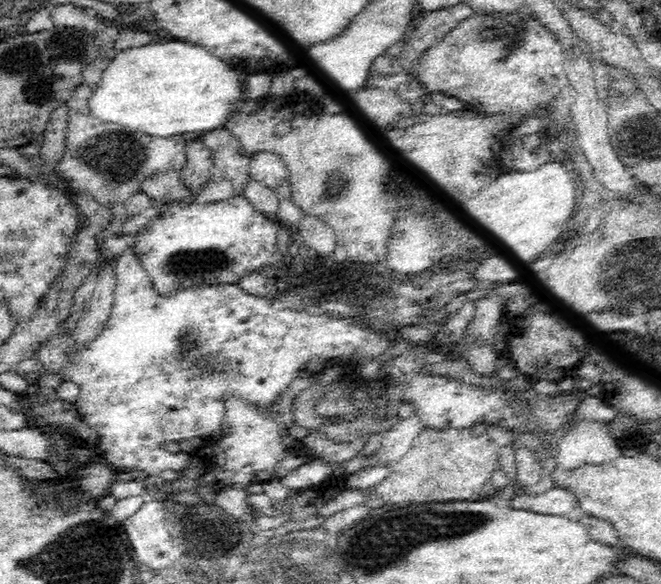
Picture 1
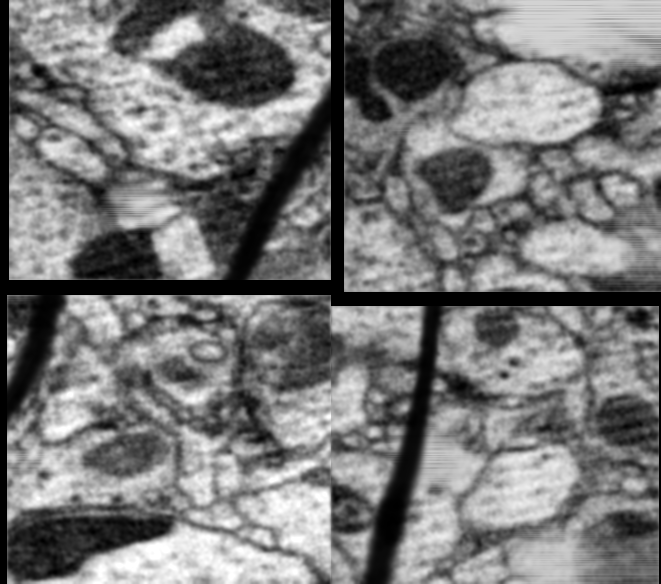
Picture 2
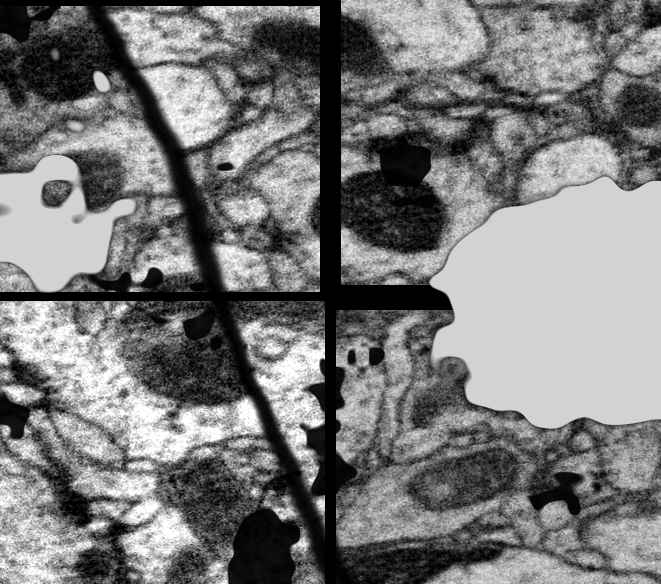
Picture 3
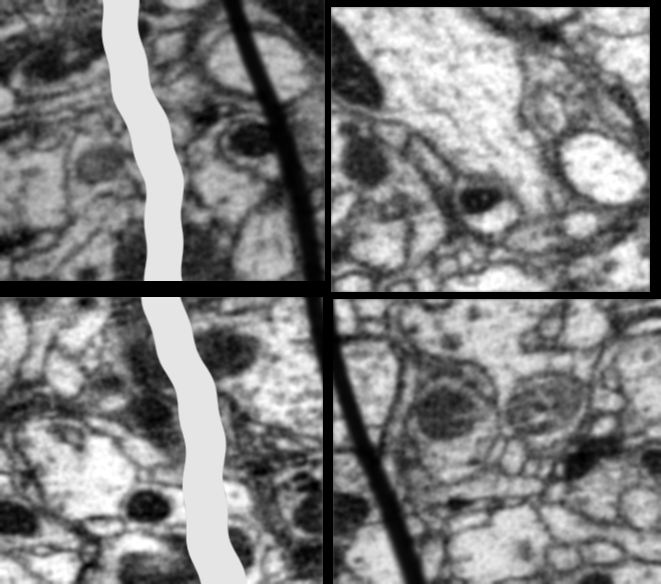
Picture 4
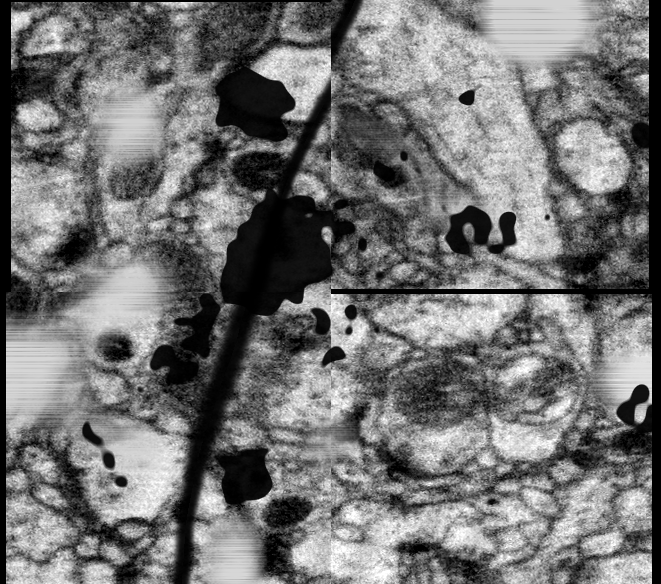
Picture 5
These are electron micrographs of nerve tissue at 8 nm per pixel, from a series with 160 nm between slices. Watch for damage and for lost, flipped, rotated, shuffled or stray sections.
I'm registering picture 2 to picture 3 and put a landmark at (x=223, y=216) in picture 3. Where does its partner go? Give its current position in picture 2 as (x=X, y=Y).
(x=614, y=202)

